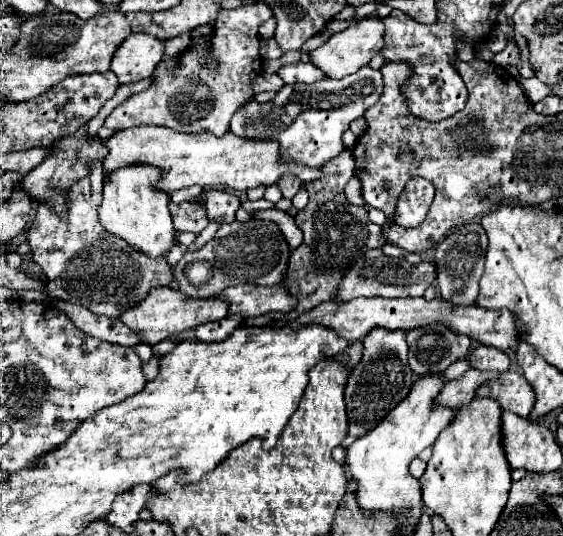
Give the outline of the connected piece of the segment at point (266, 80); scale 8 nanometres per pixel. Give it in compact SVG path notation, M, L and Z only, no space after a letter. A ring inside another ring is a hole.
M261 73L255 83L253 83L253 91L261 93L261 91L279 91L283 87L283 81L279 79L279 75L269 75L269 73Z

